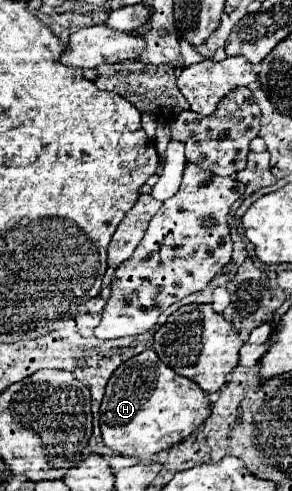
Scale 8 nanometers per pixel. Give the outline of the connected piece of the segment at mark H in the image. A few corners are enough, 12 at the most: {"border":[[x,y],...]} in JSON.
{"border":[[150,348],[100,406],[108,448],[148,460],[208,416],[200,386]]}

